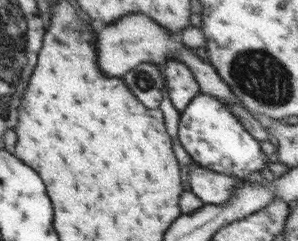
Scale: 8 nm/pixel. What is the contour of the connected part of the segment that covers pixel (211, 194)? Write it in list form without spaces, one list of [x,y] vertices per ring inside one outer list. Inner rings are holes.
[[[197,163],[183,169],[188,172],[188,181],[191,192],[204,204],[222,205],[233,195],[235,187],[242,185],[244,181],[230,175],[220,175]]]

